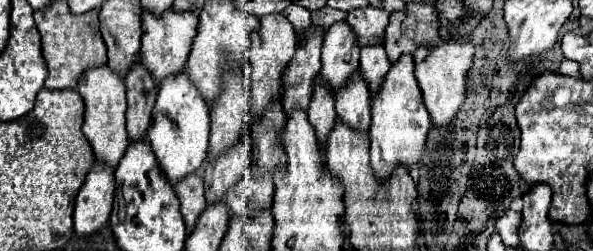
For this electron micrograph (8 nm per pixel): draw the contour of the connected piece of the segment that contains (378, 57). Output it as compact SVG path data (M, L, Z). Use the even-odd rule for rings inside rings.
M368 44L368 46L362 46L362 52L360 52L360 72L362 76L368 80L370 84L370 92L378 92L386 72L390 70L390 60L386 56L386 50L384 50L384 44Z

